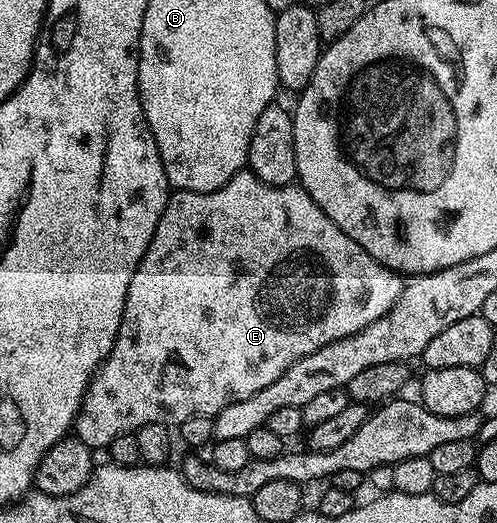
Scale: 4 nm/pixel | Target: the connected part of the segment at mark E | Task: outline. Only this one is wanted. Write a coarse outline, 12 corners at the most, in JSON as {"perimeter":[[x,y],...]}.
{"perimeter":[[299,184],[169,193],[75,437],[274,384],[405,279]]}

